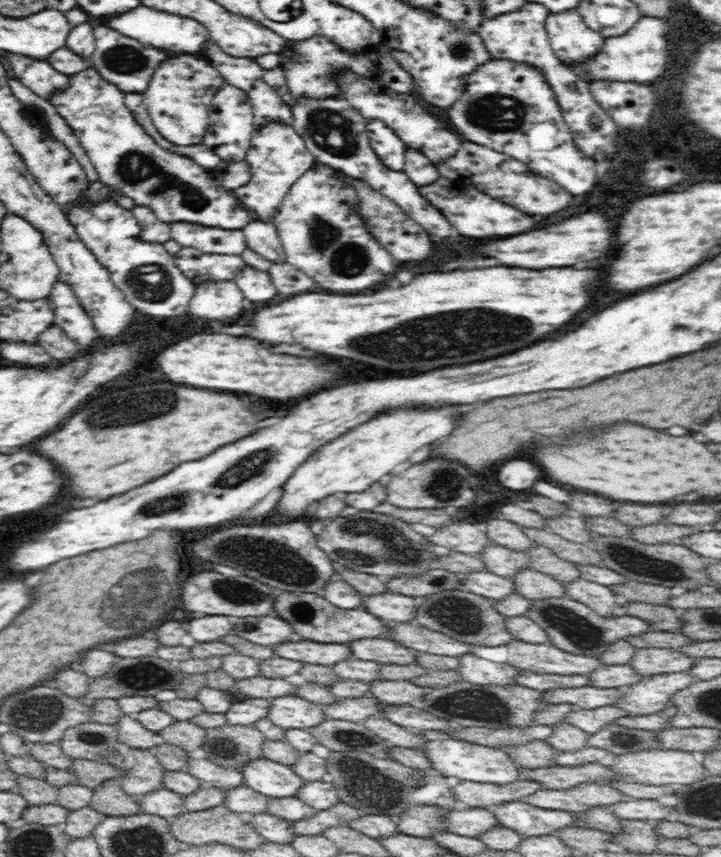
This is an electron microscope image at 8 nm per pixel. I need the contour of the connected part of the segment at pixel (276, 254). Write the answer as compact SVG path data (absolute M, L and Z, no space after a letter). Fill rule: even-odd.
M256 216L242 228L247 246L270 262L287 262L281 247L278 231L270 222L262 222Z

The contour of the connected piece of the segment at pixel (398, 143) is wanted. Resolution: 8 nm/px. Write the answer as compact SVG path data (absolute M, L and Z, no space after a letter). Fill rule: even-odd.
M380 120L367 122L367 134L372 149L388 169L401 172L404 166L404 152L406 144Z

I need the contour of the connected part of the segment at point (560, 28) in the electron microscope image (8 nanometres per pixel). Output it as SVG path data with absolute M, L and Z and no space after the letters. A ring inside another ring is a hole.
M577 8L558 14L551 12L545 27L550 46L563 64L586 64L604 46L605 38L587 25Z

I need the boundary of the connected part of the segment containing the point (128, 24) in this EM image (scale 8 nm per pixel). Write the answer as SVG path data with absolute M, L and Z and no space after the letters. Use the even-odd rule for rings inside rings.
M138 6L134 10L130 10L128 14L114 16L106 24L110 28L114 28L114 30L120 30L124 36L140 40L142 44L156 46L156 48L170 50L170 52L188 52L188 54L192 54L192 52L202 50L204 44L210 40L208 38L208 30L200 22L194 22L192 18L188 20L188 18L182 18L182 16L176 16L176 14L150 10L146 6Z

